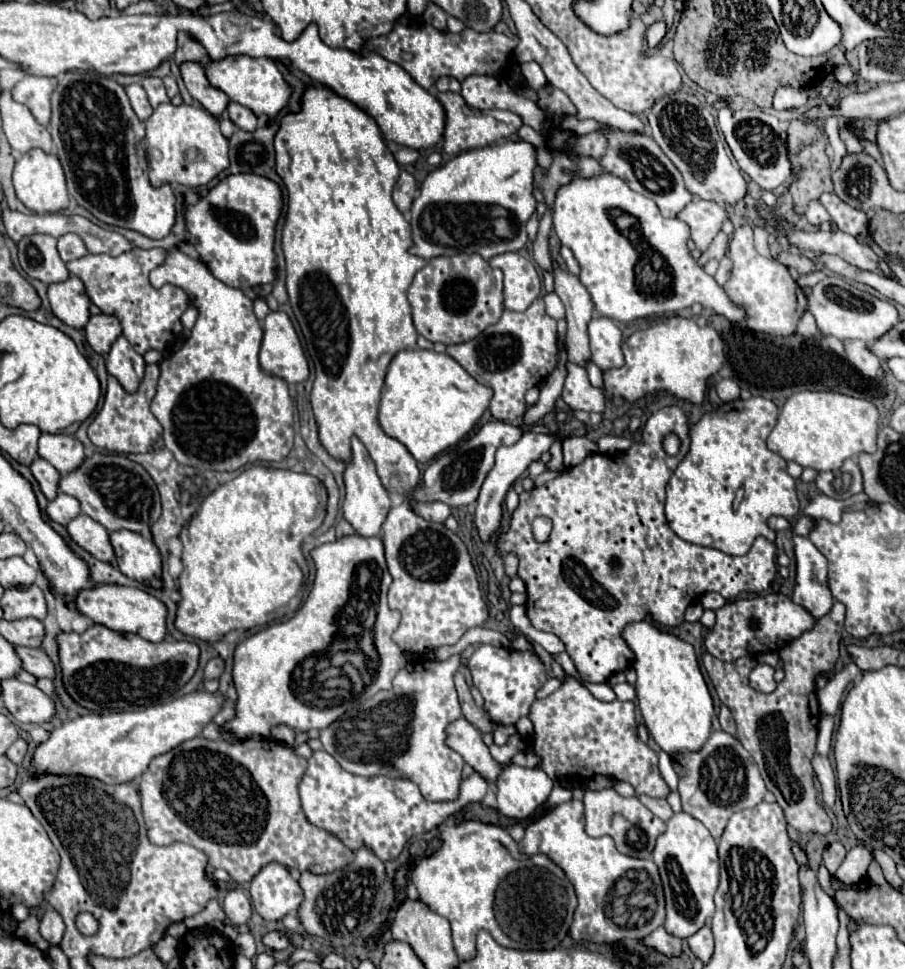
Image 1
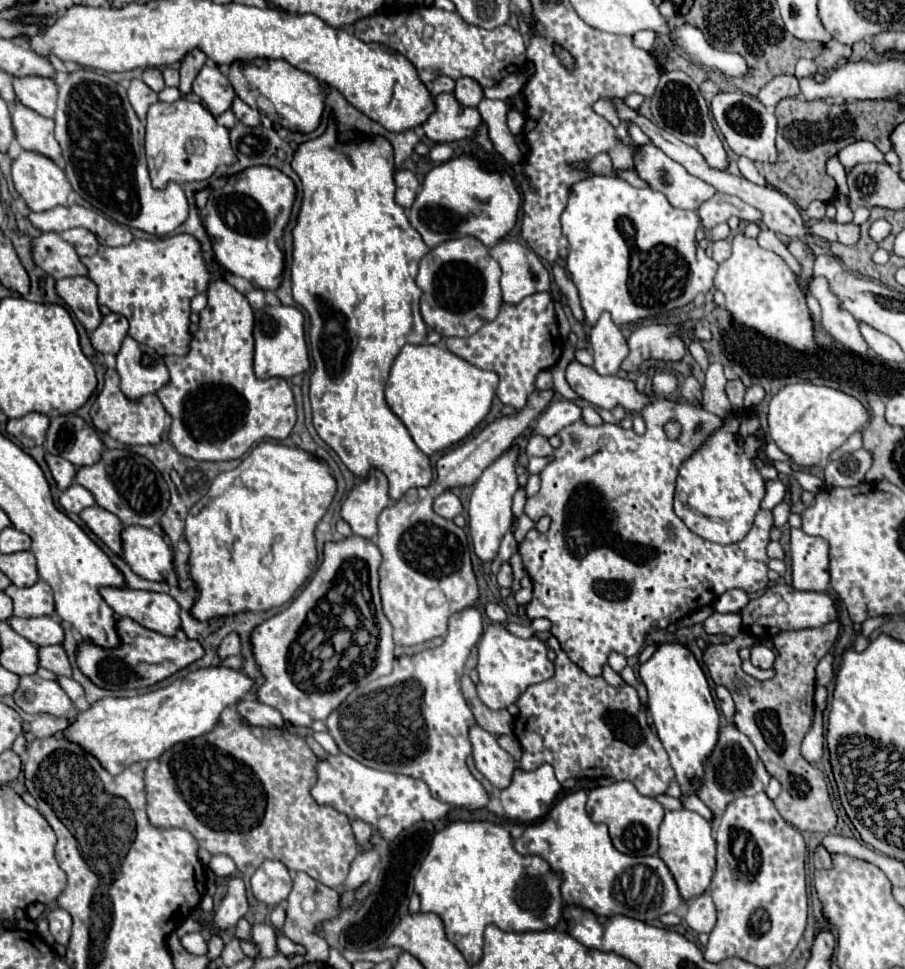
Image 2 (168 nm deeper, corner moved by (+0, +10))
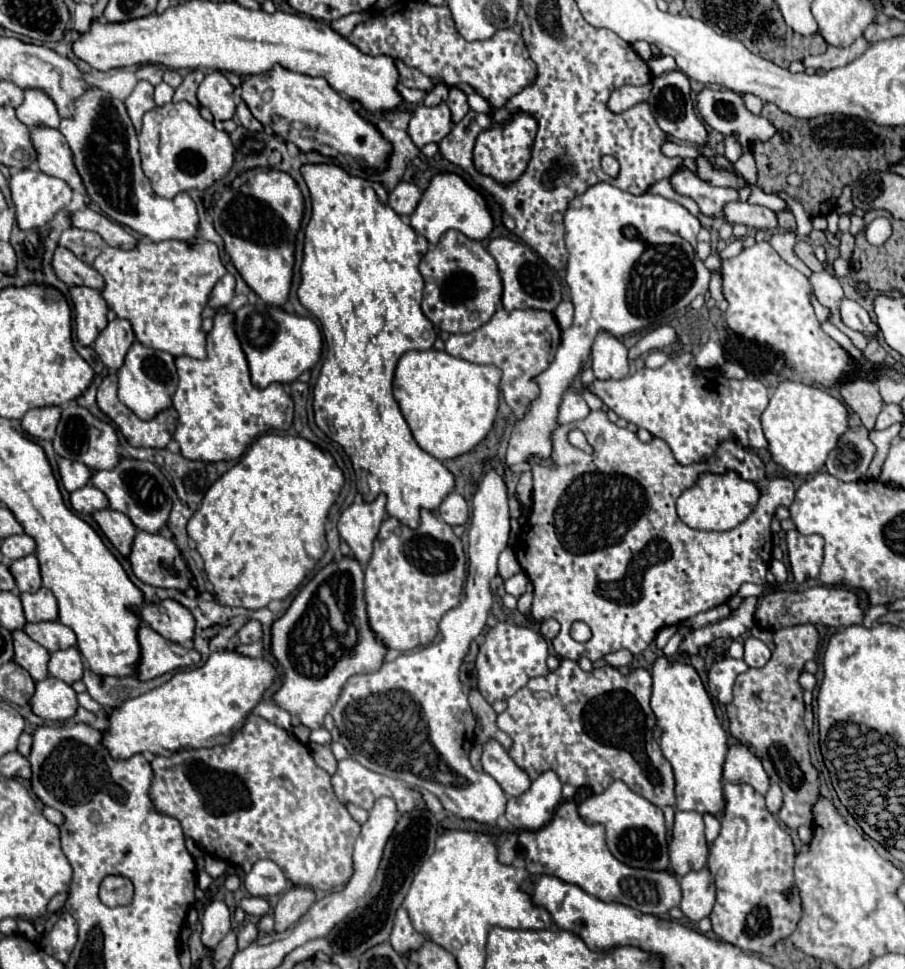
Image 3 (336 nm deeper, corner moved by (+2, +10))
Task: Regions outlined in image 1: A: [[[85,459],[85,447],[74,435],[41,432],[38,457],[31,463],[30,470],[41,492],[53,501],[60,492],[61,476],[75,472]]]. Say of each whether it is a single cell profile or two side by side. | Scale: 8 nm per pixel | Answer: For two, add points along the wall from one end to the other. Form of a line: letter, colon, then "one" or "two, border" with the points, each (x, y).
A: two, border (38, 456), (50, 462), (61, 475)

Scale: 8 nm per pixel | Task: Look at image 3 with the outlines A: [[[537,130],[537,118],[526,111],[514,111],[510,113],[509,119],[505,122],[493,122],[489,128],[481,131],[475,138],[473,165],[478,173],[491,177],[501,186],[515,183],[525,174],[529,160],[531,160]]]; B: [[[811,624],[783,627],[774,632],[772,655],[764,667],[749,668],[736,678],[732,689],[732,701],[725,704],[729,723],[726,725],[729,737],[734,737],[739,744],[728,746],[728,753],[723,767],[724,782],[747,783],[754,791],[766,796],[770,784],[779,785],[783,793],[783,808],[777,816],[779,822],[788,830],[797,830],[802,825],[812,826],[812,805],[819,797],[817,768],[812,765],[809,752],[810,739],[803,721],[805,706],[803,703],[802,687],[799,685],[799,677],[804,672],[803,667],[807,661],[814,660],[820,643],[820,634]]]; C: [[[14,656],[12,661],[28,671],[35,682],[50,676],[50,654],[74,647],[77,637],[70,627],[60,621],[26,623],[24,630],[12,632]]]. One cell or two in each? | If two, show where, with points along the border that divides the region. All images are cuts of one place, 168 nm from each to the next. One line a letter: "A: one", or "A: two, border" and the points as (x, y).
A: one
B: two, border (739, 744), (746, 746), (759, 759), (771, 782)
C: two, border (24, 629), (37, 642), (50, 653)

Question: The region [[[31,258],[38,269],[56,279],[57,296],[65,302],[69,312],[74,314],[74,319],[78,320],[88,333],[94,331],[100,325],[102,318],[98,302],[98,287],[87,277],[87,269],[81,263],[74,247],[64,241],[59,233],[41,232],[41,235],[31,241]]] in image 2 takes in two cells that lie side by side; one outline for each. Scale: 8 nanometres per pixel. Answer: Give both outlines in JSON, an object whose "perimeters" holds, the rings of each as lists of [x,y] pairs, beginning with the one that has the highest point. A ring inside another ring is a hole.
{"perimeters":[[[[41,232],[41,235],[33,238],[31,258],[38,269],[56,280],[76,275],[87,276],[88,273],[74,247],[56,232]]],[[[76,275],[56,280],[55,290],[68,308],[89,333],[100,323],[102,313],[99,309],[98,287],[87,276]]]]}

